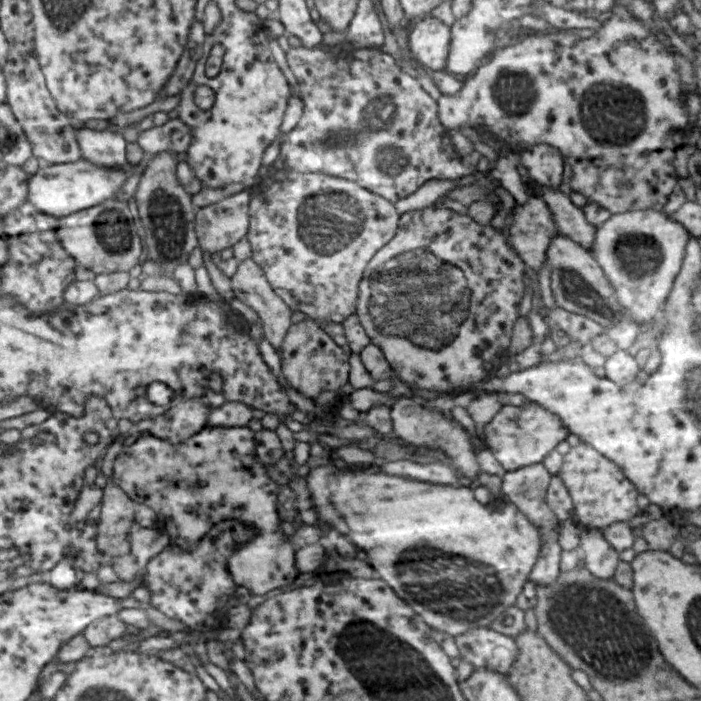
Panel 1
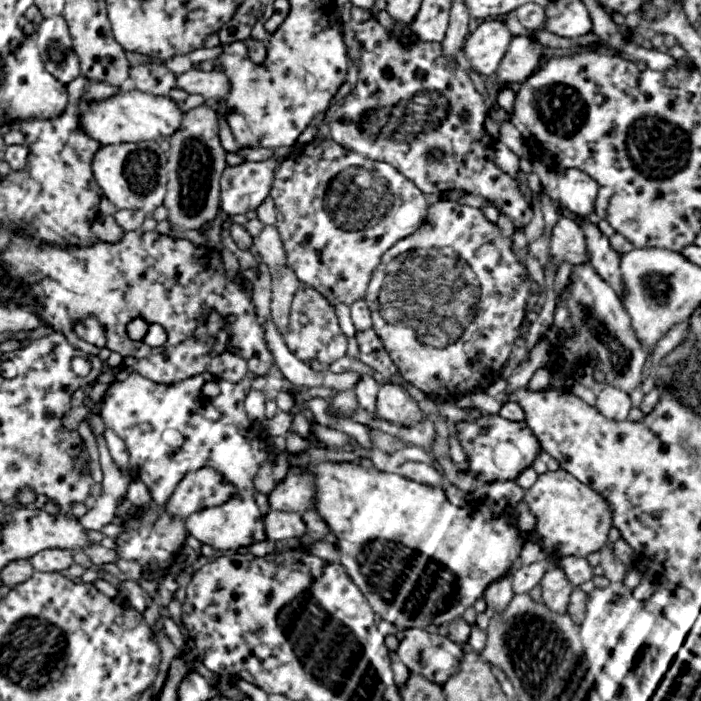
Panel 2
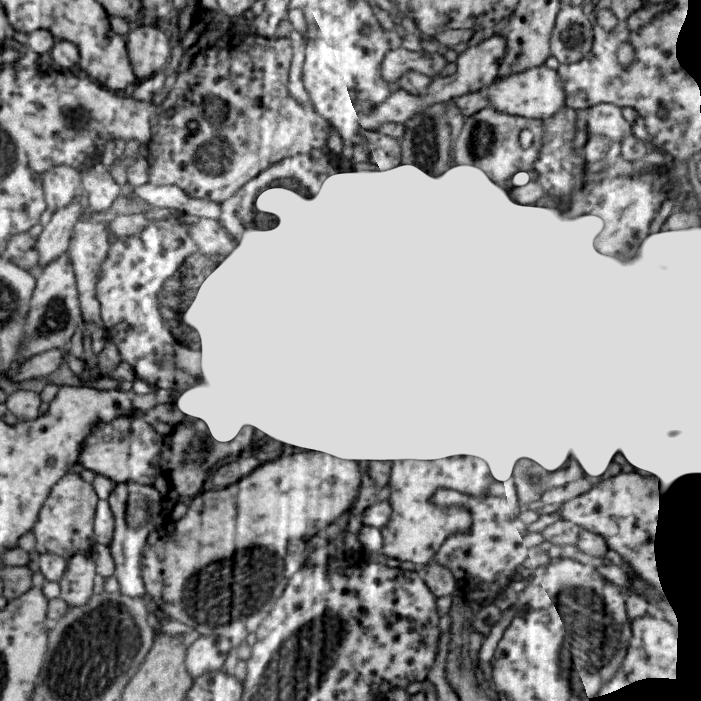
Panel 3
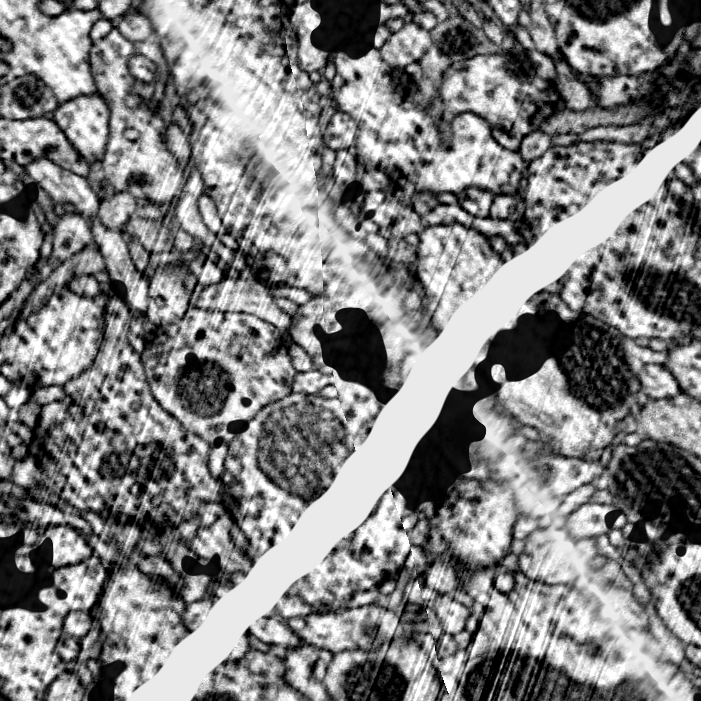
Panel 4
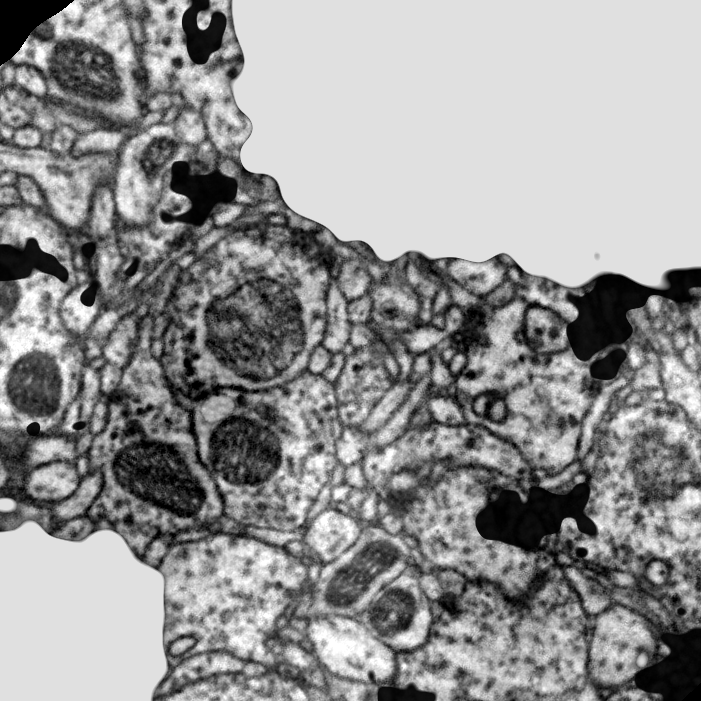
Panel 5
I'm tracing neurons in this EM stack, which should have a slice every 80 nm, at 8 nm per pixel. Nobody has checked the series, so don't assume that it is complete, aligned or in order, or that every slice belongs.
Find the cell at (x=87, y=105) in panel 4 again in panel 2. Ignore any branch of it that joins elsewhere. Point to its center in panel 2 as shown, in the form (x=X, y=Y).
(x=132, y=117)

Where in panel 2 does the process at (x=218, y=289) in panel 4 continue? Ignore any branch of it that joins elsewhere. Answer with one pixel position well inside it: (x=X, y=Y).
(x=268, y=246)

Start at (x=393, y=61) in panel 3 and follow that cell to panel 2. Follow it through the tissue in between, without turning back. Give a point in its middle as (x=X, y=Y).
(x=214, y=86)

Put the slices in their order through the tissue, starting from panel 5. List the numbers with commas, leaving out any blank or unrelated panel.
5, 2, 1, 3, 4

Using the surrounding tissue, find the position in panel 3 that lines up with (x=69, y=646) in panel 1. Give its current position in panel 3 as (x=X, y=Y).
(x=601, y=543)

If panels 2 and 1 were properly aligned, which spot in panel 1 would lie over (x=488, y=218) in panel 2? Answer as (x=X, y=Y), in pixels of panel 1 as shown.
(x=462, y=214)

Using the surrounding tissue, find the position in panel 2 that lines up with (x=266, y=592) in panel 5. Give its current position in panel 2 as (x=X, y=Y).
(x=249, y=106)

